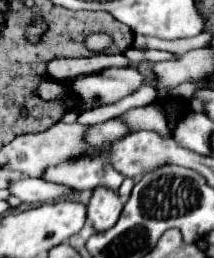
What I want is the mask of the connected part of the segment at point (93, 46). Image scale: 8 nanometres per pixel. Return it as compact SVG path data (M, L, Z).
M93 33L93 35L89 35L85 39L85 47L89 51L99 51L101 53L101 51L105 51L111 45L113 45L113 37L109 37L107 33Z

